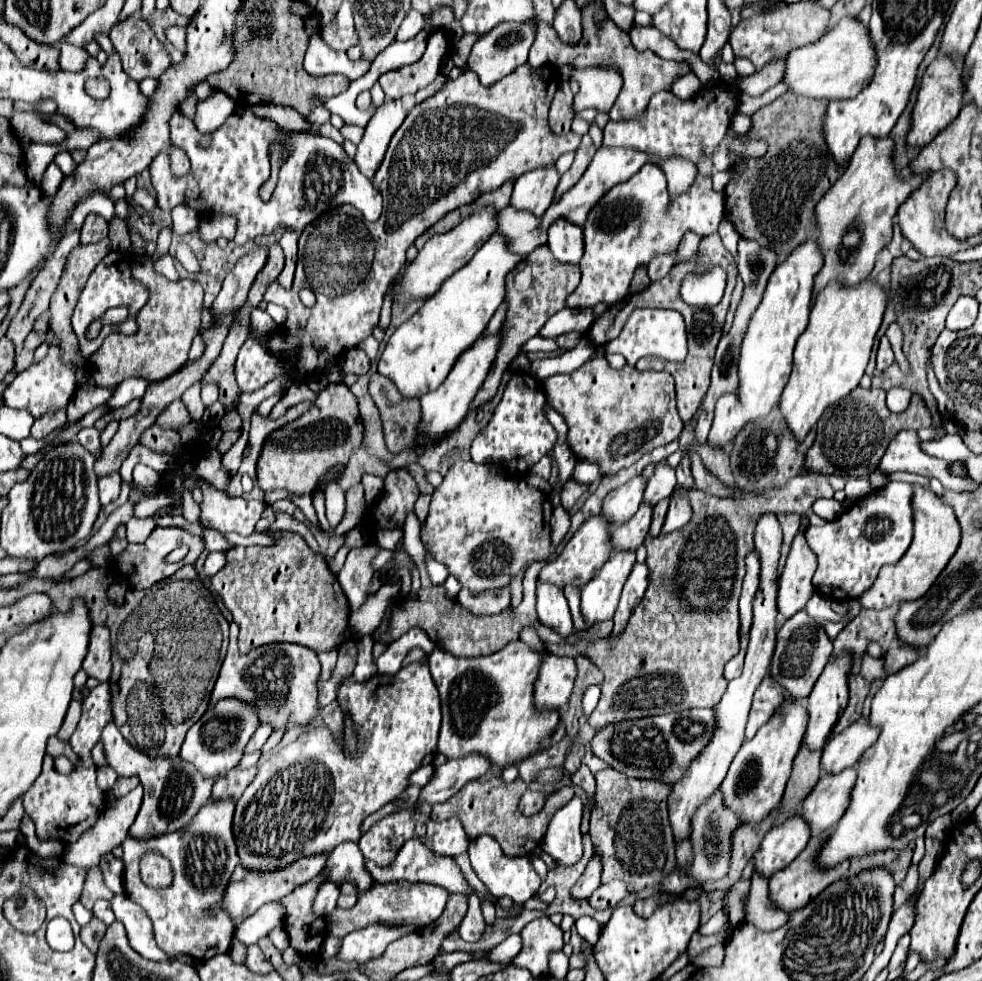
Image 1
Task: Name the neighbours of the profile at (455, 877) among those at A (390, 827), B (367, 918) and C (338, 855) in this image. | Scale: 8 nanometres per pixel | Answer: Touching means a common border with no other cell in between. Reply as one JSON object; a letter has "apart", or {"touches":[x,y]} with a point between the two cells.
{"A":{"touches":[395,856]},"B":{"touches":[414,881]},"C":{"touches":[369,872]}}

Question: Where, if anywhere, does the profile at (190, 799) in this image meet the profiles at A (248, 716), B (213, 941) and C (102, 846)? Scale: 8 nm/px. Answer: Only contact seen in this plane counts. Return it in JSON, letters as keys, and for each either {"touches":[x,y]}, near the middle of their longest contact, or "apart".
{"A":{"touches":[195,768]},"B":{"touches":[170,831]},"C":{"touches":[138,809]}}

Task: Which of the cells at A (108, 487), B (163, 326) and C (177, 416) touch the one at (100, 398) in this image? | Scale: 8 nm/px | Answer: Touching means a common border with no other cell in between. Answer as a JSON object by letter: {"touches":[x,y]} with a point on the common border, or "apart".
{"A":"apart","B":{"touches":[103,386]},"C":"apart"}

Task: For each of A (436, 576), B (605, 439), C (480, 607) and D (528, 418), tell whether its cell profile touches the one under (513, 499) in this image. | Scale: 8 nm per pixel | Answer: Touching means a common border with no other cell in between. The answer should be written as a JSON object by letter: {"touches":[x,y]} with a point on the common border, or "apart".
{"A":{"touches":[438,560]},"B":"apart","C":{"touches":[484,591]},"D":{"touches":[515,476]}}

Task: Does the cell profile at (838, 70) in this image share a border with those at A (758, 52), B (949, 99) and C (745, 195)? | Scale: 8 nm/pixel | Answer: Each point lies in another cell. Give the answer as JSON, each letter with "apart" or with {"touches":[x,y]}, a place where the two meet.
{"A":{"touches":[807,44]},"B":"apart","C":{"touches":[807,97]}}

